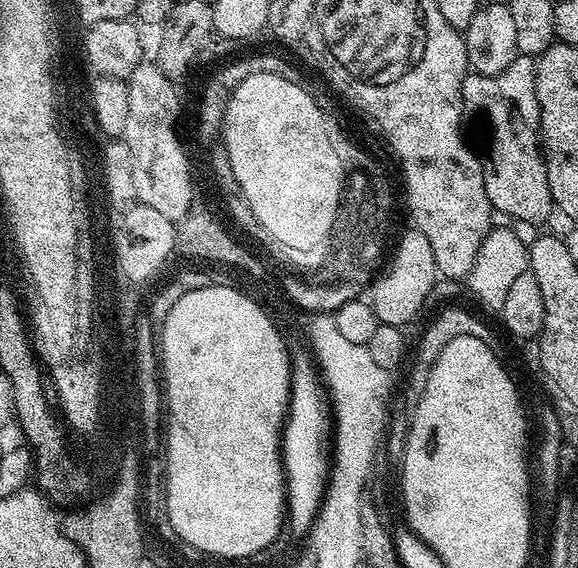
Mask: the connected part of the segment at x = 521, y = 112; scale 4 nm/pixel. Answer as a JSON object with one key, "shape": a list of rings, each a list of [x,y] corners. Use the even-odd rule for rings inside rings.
{"shape":[[[519,54],[500,74],[468,74],[462,83],[464,132],[482,161],[484,190],[490,207],[495,213],[503,212],[522,224],[542,224],[556,212],[540,143],[542,119],[534,85],[534,65],[531,57]]]}

